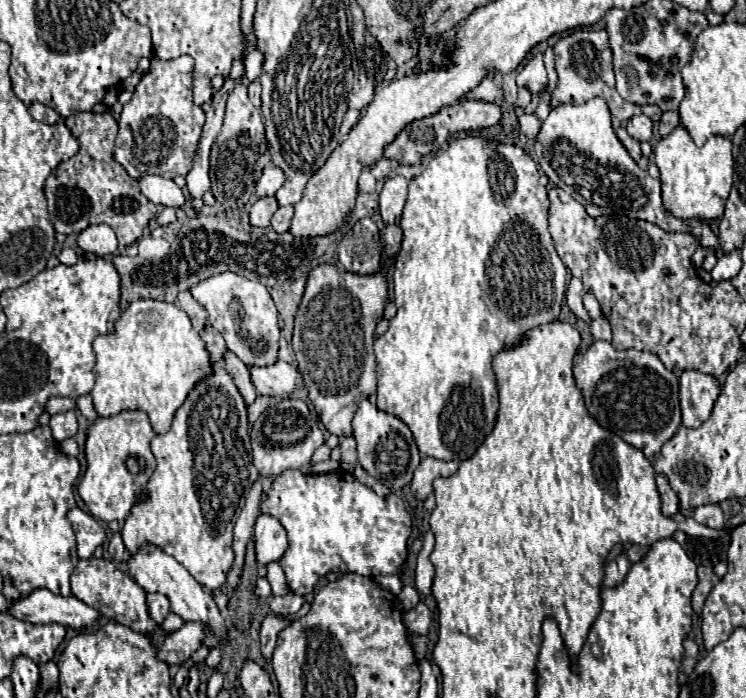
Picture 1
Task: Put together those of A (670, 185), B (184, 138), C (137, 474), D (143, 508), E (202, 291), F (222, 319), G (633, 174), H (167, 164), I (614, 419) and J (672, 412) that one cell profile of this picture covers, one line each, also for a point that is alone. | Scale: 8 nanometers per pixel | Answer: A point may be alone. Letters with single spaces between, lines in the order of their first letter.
A
B H
C
D
E F
G
I J

